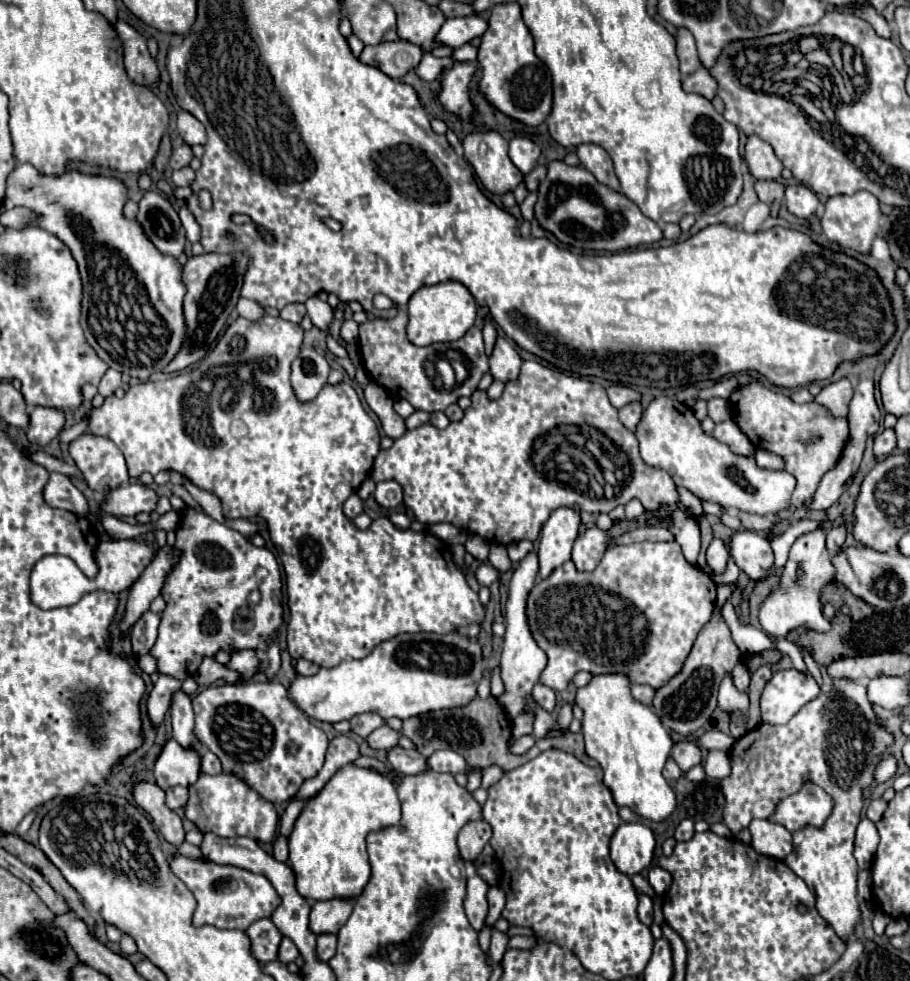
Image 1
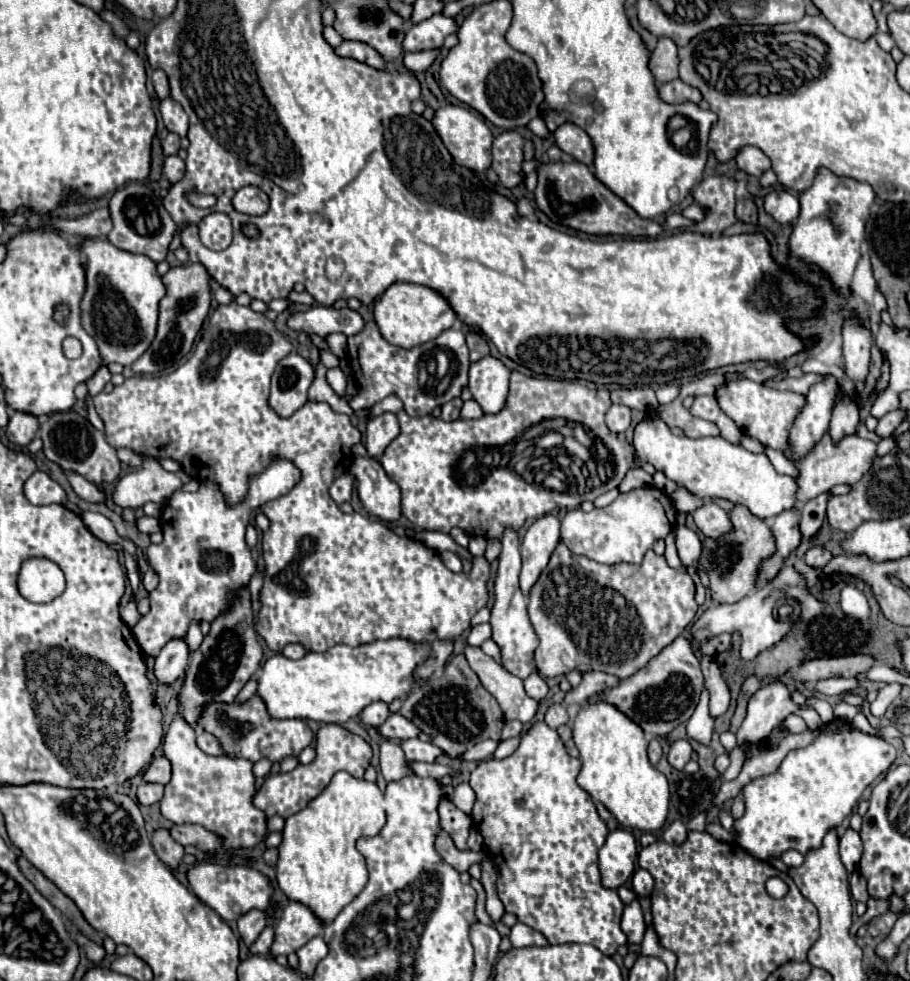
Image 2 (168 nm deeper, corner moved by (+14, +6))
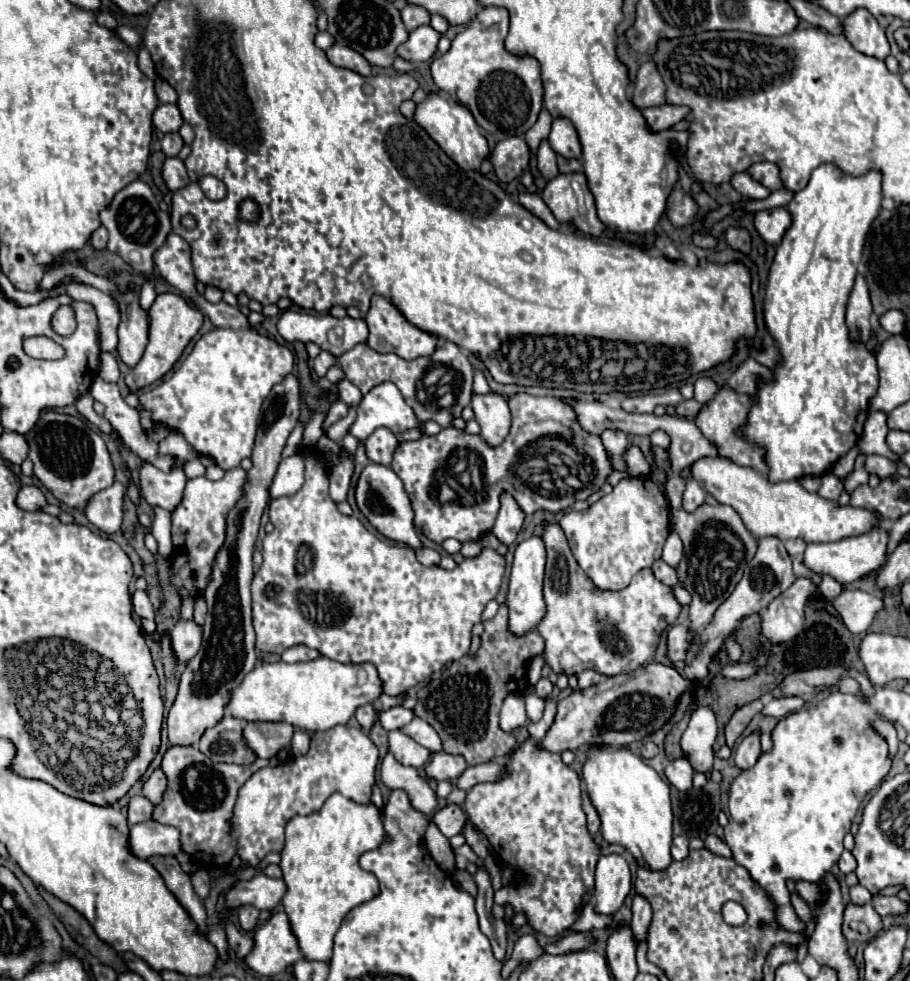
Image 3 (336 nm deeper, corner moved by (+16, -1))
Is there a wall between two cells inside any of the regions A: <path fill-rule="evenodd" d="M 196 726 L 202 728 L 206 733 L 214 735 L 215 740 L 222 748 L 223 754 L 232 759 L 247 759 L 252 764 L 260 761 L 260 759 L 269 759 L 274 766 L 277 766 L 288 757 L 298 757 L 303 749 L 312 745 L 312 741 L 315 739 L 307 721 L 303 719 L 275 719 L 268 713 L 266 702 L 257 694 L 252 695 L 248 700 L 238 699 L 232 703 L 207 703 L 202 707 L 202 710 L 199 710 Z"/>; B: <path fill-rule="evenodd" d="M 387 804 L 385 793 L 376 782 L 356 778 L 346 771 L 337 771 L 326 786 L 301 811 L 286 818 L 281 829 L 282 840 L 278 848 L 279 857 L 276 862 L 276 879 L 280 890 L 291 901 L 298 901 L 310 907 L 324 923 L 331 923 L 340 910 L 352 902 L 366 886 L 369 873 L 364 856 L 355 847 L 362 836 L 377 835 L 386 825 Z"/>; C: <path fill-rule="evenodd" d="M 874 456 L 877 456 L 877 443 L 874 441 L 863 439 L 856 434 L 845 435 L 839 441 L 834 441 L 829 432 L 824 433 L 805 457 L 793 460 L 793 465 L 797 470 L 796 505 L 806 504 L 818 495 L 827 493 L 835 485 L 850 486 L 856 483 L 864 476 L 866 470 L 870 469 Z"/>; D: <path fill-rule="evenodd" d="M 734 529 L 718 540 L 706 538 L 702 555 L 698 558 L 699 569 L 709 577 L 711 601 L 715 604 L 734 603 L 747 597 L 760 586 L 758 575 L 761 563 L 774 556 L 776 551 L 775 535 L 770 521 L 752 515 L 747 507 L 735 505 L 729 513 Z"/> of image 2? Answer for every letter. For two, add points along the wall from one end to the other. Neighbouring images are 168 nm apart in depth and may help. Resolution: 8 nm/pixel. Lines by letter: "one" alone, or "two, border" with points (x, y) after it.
A: one
B: one
C: one
D: one

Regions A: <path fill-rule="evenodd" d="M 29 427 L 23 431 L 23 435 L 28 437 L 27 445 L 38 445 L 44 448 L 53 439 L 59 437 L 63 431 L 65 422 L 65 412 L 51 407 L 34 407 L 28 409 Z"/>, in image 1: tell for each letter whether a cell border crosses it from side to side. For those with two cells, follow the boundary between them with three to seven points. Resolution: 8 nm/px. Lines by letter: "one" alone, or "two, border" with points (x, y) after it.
A: one

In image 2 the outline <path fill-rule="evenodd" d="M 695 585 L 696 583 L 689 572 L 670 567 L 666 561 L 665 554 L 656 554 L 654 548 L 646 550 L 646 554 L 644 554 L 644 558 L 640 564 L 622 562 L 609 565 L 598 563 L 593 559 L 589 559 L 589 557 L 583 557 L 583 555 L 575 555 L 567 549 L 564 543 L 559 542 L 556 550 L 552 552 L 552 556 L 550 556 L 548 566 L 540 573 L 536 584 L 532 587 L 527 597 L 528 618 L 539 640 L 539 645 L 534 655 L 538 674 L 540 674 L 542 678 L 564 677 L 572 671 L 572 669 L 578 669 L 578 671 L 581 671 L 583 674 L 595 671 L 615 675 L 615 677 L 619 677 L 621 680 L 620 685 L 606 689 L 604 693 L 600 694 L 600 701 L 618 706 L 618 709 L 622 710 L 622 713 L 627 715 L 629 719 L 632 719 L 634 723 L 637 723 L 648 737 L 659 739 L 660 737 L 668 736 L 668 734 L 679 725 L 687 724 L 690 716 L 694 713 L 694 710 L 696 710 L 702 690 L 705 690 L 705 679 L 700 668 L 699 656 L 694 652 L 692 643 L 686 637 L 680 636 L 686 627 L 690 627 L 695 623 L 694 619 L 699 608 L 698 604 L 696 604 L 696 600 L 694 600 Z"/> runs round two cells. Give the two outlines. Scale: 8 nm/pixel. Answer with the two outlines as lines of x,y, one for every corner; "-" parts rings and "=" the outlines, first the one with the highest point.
559,542
548,566
540,573
527,597
528,618
539,640
534,655
538,674
542,678
564,677
572,669
578,669
583,674
591,671
608,673
620,680
632,677
686,627
695,623
699,608
694,600
695,585
689,572
670,567
665,554
656,554
654,548
646,550
640,564
622,562
609,565
575,555
=
678,636
656,657
652,657
646,667
621,680
618,687
606,689
599,699
618,706
648,737
659,739
668,736
679,725
687,724
696,710
702,690
705,690
705,679
699,656
686,637

